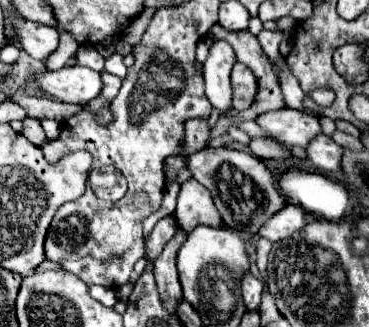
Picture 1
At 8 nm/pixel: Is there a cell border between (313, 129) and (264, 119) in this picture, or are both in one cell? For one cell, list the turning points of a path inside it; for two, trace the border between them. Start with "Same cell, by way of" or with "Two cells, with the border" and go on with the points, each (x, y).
Same cell, by way of (289, 131)

